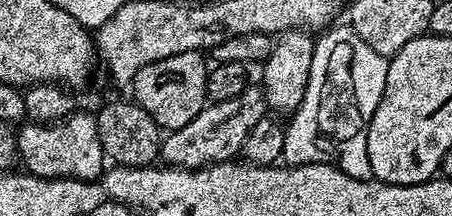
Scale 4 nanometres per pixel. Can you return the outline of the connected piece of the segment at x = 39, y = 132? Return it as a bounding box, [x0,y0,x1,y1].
[16,111,106,181]

